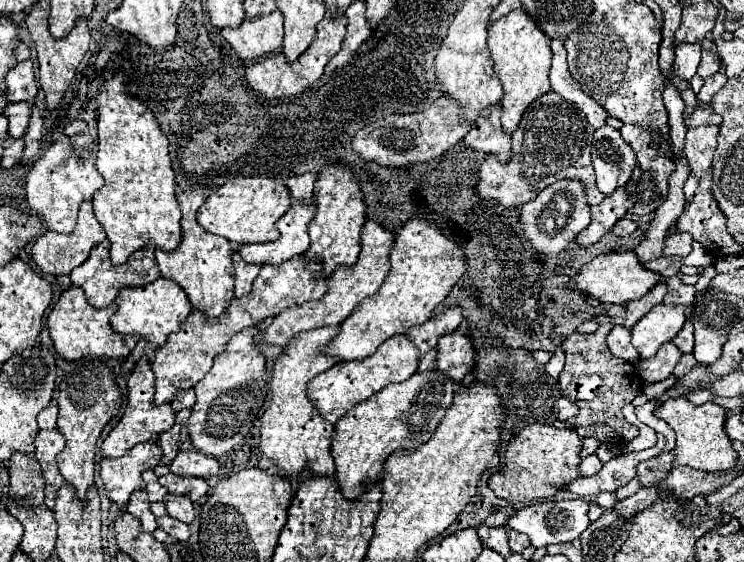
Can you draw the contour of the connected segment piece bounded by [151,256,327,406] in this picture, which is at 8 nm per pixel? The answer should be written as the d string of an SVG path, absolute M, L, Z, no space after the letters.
M295 256L293 260L285 260L285 264L279 266L263 266L259 276L253 282L253 290L249 296L235 298L227 310L227 314L219 316L213 322L203 320L203 312L193 310L189 318L181 324L177 332L173 332L165 346L157 348L153 354L153 374L155 374L155 398L153 404L165 404L175 398L179 390L193 388L213 366L213 358L217 352L225 350L225 344L231 340L233 334L237 334L243 328L261 324L267 318L275 318L281 312L285 312L291 306L301 306L309 300L317 300L327 292L327 280L311 280L317 276L317 264L305 264L301 256Z

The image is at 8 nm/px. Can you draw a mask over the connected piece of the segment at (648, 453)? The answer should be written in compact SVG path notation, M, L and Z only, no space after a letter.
M659 434L659 442L649 448L649 450L641 450L641 452L631 452L631 454L619 454L615 458L611 458L607 464L603 464L603 468L587 478L575 478L569 484L565 484L565 490L575 492L577 496L589 496L589 494L599 494L599 492L611 492L617 490L619 486L625 486L635 474L637 474L637 466L639 462L657 456L661 450L665 448L665 438Z

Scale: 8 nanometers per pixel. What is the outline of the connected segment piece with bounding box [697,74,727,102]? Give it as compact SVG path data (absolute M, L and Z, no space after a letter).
M713 74L713 76L709 76L705 80L705 84L703 84L703 88L699 90L697 98L703 100L703 102L711 102L711 98L723 88L725 82L727 82L727 76L725 74Z

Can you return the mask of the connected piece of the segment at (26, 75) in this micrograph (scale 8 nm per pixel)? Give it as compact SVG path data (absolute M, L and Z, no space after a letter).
M25 60L19 62L15 68L7 72L7 100L9 102L33 102L37 94L33 62Z

